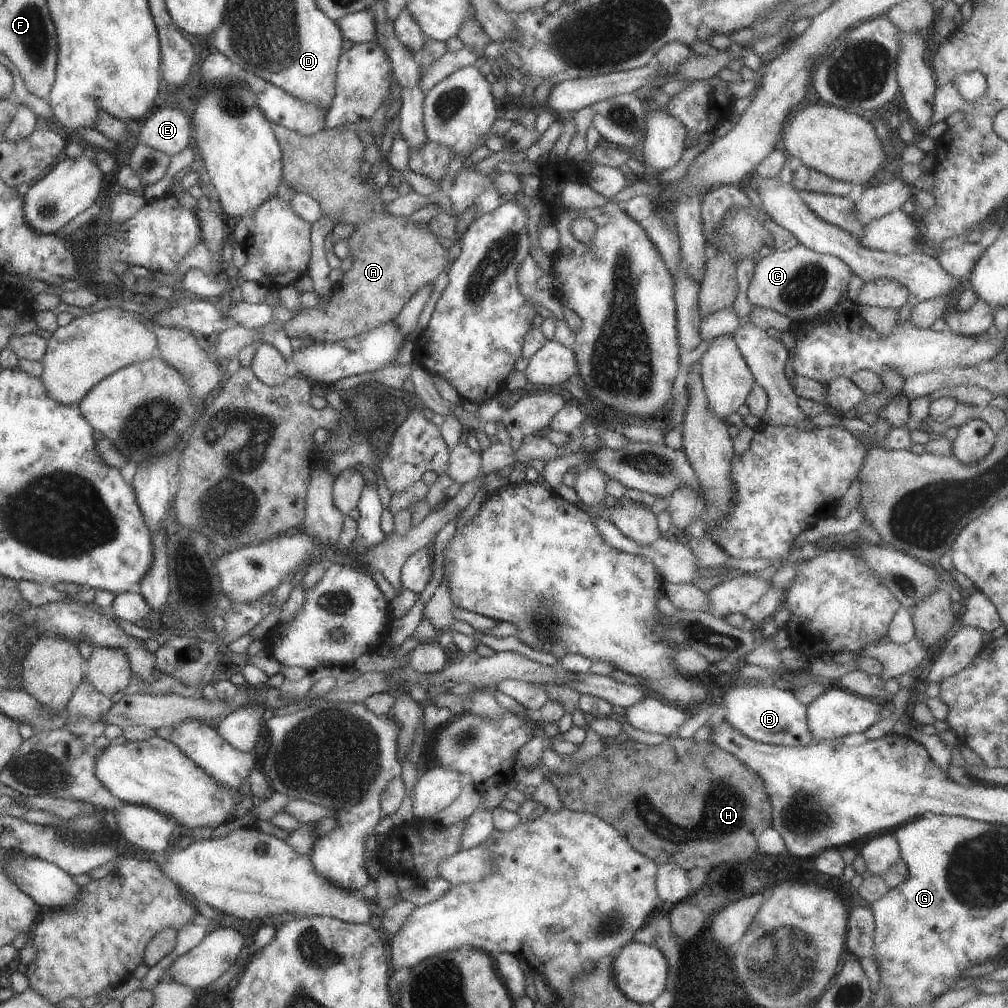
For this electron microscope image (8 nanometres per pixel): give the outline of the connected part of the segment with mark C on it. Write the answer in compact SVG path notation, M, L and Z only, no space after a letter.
M797 243L785 251L762 252L753 266L746 298L751 306L768 308L790 321L809 320L825 315L847 290L851 269L840 258L819 253Z

